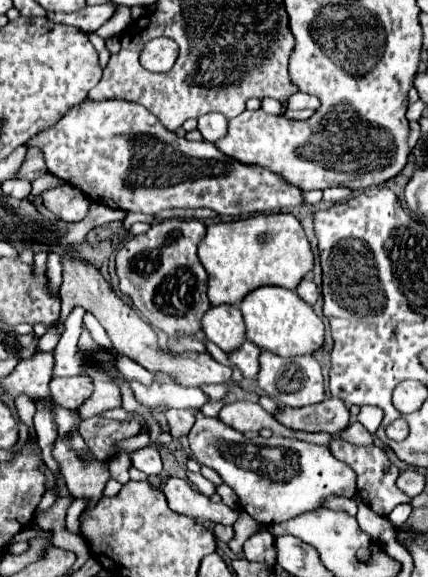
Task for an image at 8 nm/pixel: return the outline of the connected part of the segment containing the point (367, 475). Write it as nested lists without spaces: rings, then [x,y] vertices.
[[[333,437],[329,443],[331,453],[347,463],[355,473],[357,473],[357,491],[361,493],[363,501],[377,513],[377,515],[389,515],[393,511],[395,505],[399,503],[409,503],[409,497],[405,497],[397,487],[395,487],[395,479],[397,479],[397,467],[389,463],[389,459],[385,457],[383,449],[379,449],[377,445],[351,445],[347,441],[341,441],[339,437]]]

